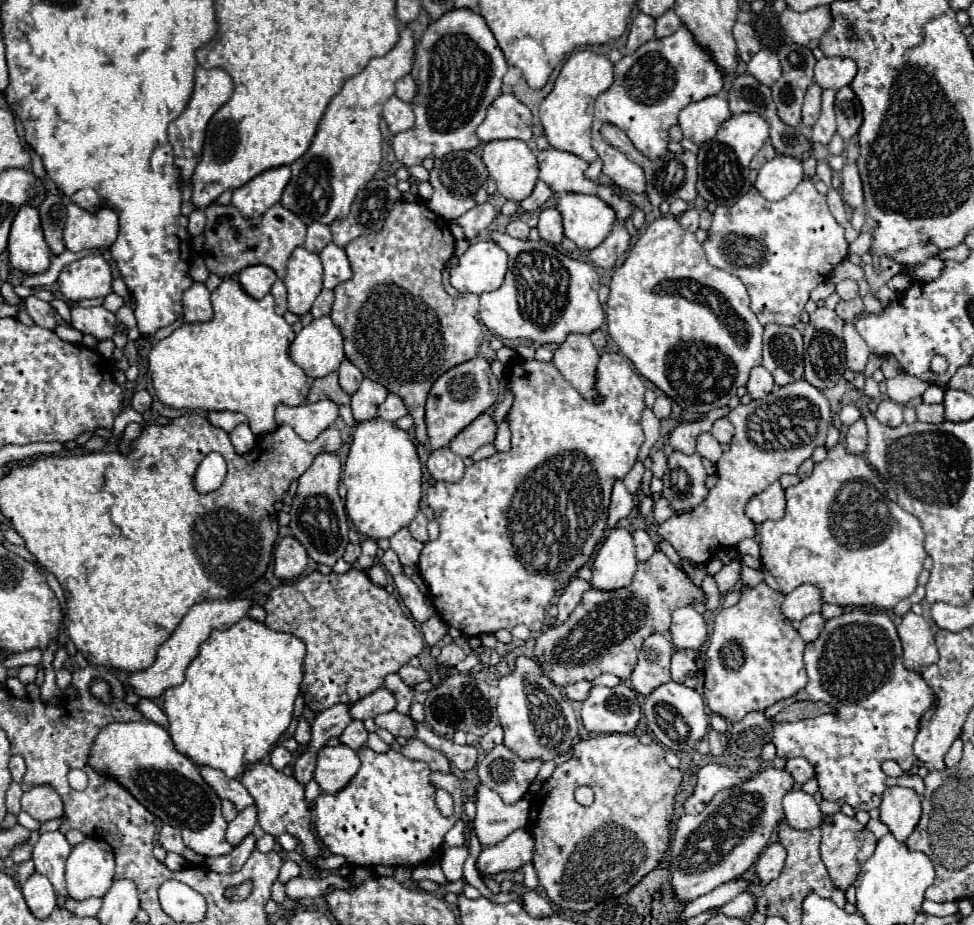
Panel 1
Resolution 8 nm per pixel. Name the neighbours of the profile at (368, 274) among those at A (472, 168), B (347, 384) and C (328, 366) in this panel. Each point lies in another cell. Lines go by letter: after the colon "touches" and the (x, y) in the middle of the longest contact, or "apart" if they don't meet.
A: touches (435, 213)
B: touches (355, 365)
C: touches (340, 333)

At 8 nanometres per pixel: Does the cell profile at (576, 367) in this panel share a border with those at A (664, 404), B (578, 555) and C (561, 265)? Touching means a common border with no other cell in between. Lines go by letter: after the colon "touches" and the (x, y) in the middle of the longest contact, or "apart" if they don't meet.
A: apart
B: touches (576, 389)
C: touches (569, 335)

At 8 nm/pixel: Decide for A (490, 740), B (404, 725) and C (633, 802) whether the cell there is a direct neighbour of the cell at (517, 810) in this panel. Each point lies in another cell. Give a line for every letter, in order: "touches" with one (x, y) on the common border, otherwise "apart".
A: apart
B: apart
C: touches (529, 813)

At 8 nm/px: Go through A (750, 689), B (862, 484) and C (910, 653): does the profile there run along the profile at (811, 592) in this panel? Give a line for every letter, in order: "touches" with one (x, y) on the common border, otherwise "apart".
A: touches (782, 612)
B: touches (812, 585)
C: apart

